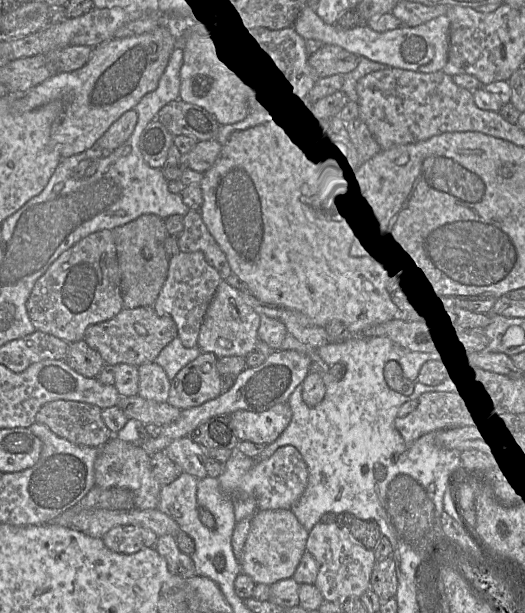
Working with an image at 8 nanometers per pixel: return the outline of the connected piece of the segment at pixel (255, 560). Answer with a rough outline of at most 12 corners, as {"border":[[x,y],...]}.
{"border":[[290,509],[258,510],[242,573],[267,585],[291,578],[308,532]]}

